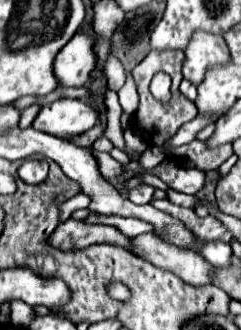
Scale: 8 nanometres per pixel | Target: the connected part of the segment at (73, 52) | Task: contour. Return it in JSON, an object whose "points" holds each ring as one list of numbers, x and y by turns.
{"points":[[78,32,70,44,54,60,54,72,60,80,60,86,84,86,90,82,90,72,96,68,96,38,90,34]]}

